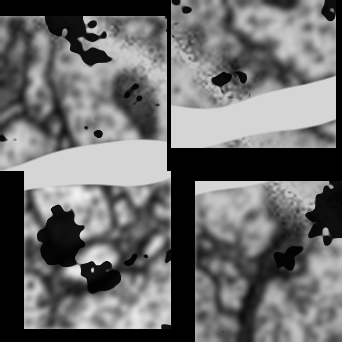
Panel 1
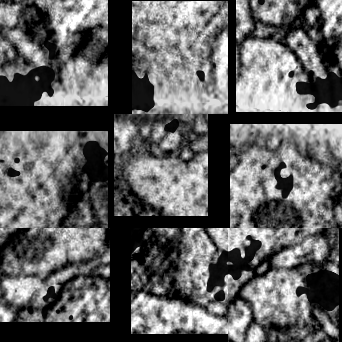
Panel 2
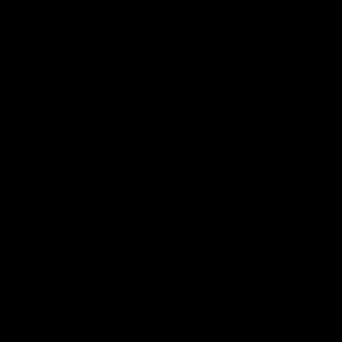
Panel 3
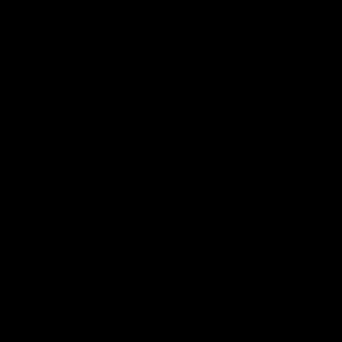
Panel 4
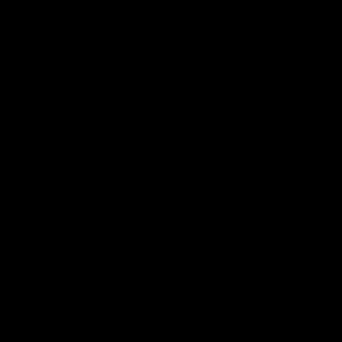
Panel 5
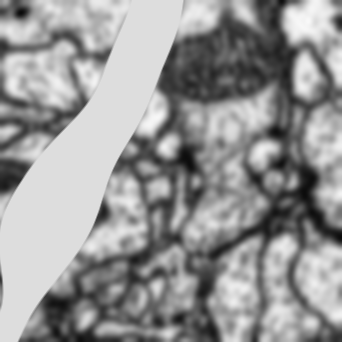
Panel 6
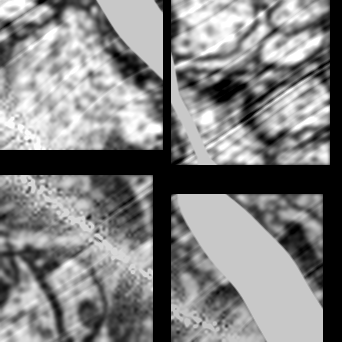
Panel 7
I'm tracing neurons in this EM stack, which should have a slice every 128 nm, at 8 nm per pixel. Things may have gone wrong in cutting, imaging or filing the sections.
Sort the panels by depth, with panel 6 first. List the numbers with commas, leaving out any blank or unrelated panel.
6, 2, 1, 7

